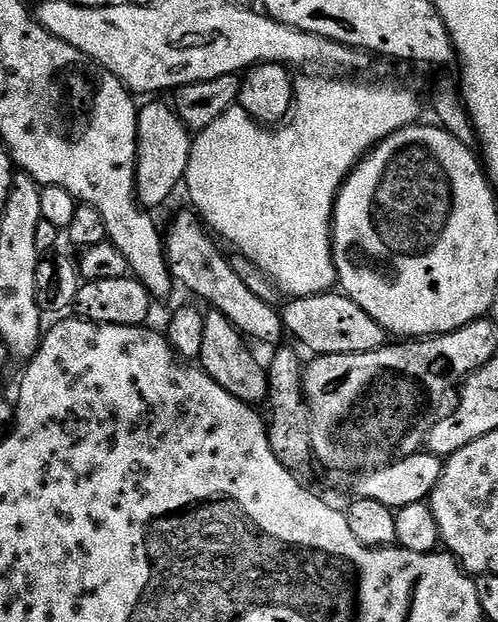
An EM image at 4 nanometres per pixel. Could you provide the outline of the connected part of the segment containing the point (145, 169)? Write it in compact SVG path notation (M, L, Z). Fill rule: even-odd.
M149 100L137 111L137 201L150 212L157 209L185 180L194 139L176 109L161 100Z

